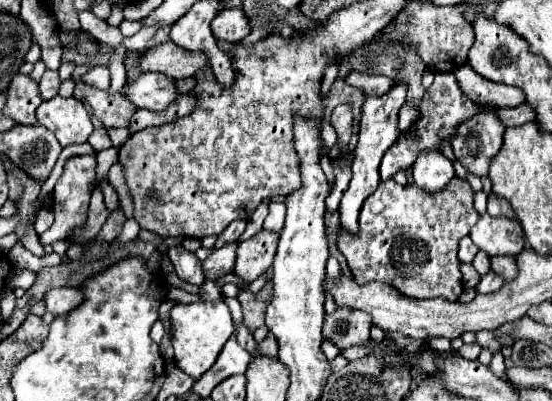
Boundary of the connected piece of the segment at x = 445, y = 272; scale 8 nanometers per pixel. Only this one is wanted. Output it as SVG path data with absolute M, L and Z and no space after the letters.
M453 178L445 190L437 194L427 194L417 186L399 186L395 180L385 180L379 188L365 200L359 216L359 234L349 234L345 230L339 232L337 246L347 258L349 270L357 284L369 282L385 282L395 286L407 298L445 298L457 300L463 292L463 280L459 270L459 240L469 234L471 226L477 222L479 214L473 206L475 192L469 182L461 178Z

